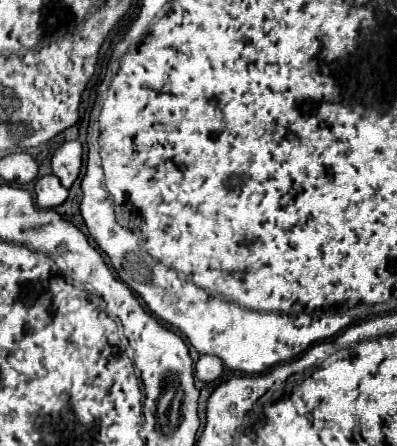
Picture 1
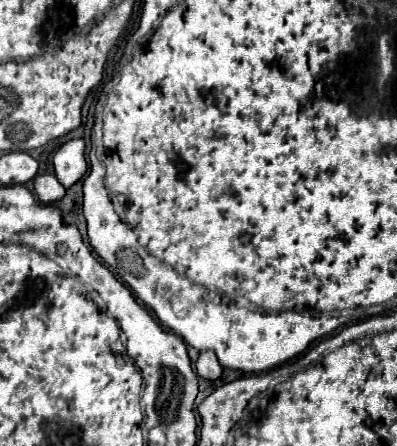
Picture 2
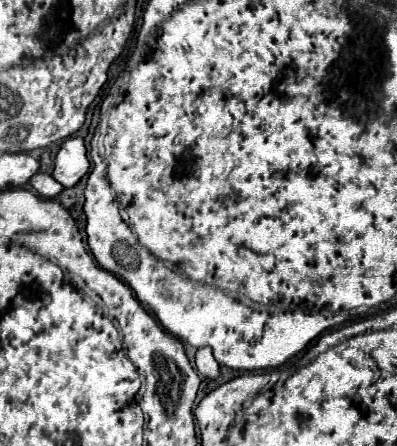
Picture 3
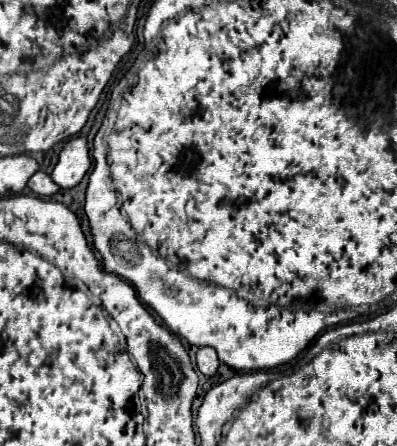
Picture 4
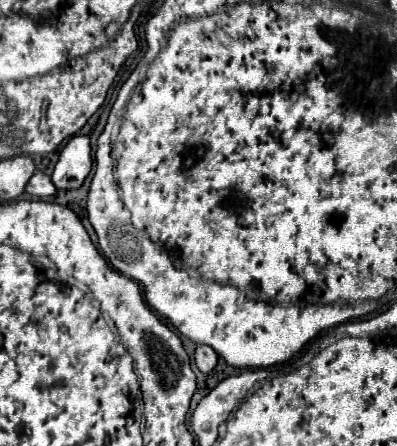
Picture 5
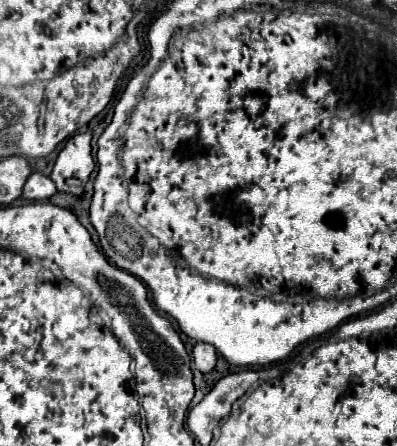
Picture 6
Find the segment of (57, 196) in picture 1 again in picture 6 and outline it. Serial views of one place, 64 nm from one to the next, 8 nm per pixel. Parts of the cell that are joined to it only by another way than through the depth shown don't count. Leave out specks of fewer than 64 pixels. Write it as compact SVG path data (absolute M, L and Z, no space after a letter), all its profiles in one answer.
M30 174L26 184L24 184L24 192L22 192L22 198L24 200L30 200L30 202L38 202L38 200L48 200L50 196L54 196L58 190L54 186L54 182L44 176L44 174Z

